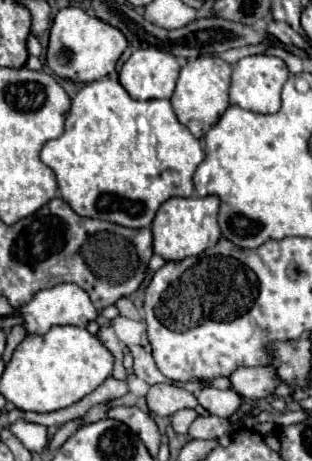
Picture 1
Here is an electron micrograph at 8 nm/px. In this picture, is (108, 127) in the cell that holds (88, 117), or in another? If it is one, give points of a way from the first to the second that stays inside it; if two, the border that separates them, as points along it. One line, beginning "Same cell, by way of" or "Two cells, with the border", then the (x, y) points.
Same cell, by way of (99, 130)

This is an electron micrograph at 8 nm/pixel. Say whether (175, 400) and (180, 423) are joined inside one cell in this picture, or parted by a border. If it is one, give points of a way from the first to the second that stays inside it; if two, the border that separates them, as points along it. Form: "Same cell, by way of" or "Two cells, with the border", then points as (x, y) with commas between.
Two cells, with the border (167, 419), (169, 417), (172, 417), (172, 414), (175, 414), (176, 412), (178, 412), (178, 410), (183, 410), (186, 408), (194, 409)

